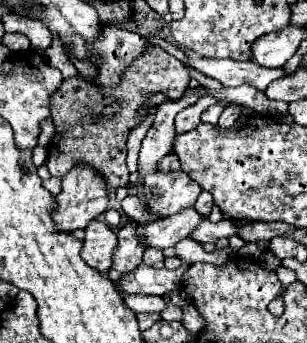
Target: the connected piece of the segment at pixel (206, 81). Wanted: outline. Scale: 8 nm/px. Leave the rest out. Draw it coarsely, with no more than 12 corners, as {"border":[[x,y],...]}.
{"border":[[187,67],[191,77],[201,86],[212,90],[223,87],[217,80]]}

